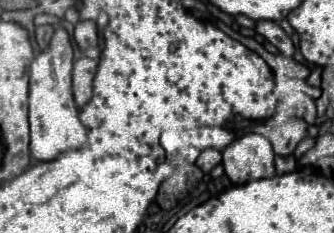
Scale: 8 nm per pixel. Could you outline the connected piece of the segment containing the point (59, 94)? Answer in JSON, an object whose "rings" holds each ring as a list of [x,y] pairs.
{"rings":[[[57,27],[51,43],[31,63],[29,79],[29,125],[31,143],[29,151],[33,159],[51,161],[67,149],[79,149],[87,143],[87,131],[81,125],[77,105],[71,95],[71,67],[73,67],[73,45],[65,27]]]}

